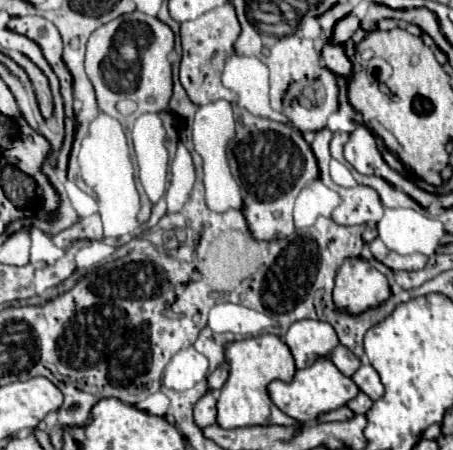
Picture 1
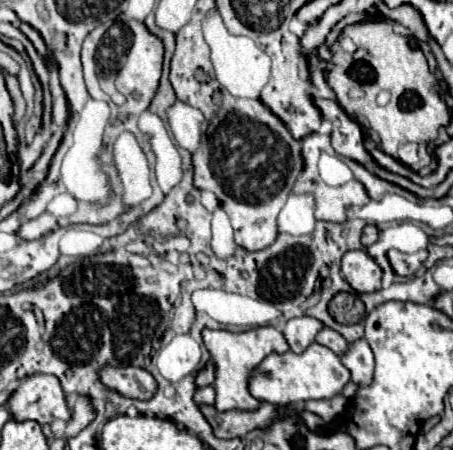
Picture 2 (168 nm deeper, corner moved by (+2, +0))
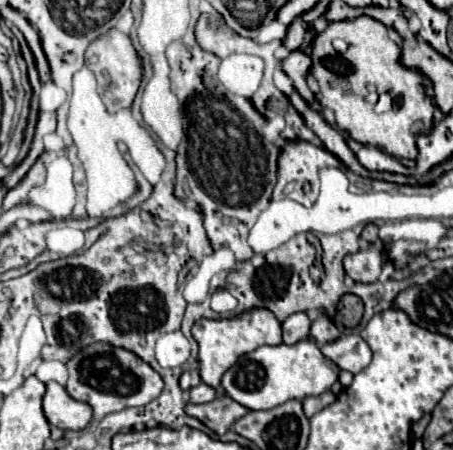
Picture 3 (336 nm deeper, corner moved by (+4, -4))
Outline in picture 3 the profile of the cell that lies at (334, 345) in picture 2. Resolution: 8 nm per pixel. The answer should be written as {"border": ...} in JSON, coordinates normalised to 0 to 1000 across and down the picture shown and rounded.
{"border":[[[704,693],[700,707],[695,707],[691,720],[687,720],[687,747],[691,747],[704,764],[717,764],[717,760],[744,756],[744,751],[748,751],[748,733],[744,733],[744,724],[735,720],[735,711],[731,711],[717,693]]]}

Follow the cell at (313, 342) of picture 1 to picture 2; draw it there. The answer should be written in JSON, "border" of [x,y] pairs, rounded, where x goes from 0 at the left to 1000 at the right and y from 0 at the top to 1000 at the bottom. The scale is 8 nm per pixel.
{"border":[[[682,702],[642,707],[625,729],[625,747],[647,782],[673,782],[673,773],[695,760],[695,747],[700,738],[709,738],[709,729],[717,724],[700,707],[682,707]]]}

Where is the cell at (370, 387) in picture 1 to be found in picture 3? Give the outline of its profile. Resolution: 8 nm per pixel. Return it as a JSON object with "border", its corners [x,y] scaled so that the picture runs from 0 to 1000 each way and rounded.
{"border":[[[753,742],[748,756],[709,764],[704,773],[753,822],[770,822],[775,831],[797,827],[819,804],[819,773],[792,742]]]}

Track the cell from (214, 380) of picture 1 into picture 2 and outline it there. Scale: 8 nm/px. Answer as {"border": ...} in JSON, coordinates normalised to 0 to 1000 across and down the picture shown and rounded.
{"border":[[[461,804],[448,822],[439,822],[439,831],[435,831],[430,849],[435,849],[435,858],[439,858],[439,862],[448,862],[448,858],[466,858],[466,853],[470,853],[470,844],[475,844],[475,813]]]}

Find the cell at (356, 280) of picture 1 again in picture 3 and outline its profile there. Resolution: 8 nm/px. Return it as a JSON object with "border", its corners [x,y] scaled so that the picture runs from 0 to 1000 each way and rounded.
{"border":[[[832,547],[792,556],[788,564],[762,569],[762,604],[784,627],[828,627],[845,596],[845,569]]]}

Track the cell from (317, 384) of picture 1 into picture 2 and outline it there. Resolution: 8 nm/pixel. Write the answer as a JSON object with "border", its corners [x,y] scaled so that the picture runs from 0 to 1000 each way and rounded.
{"border":[[[691,760],[669,787],[638,778],[629,787],[589,791],[558,827],[550,871],[576,893],[598,893],[611,902],[669,898],[678,889],[726,889],[753,876],[770,844],[770,822],[753,809],[753,800],[726,773]]]}

